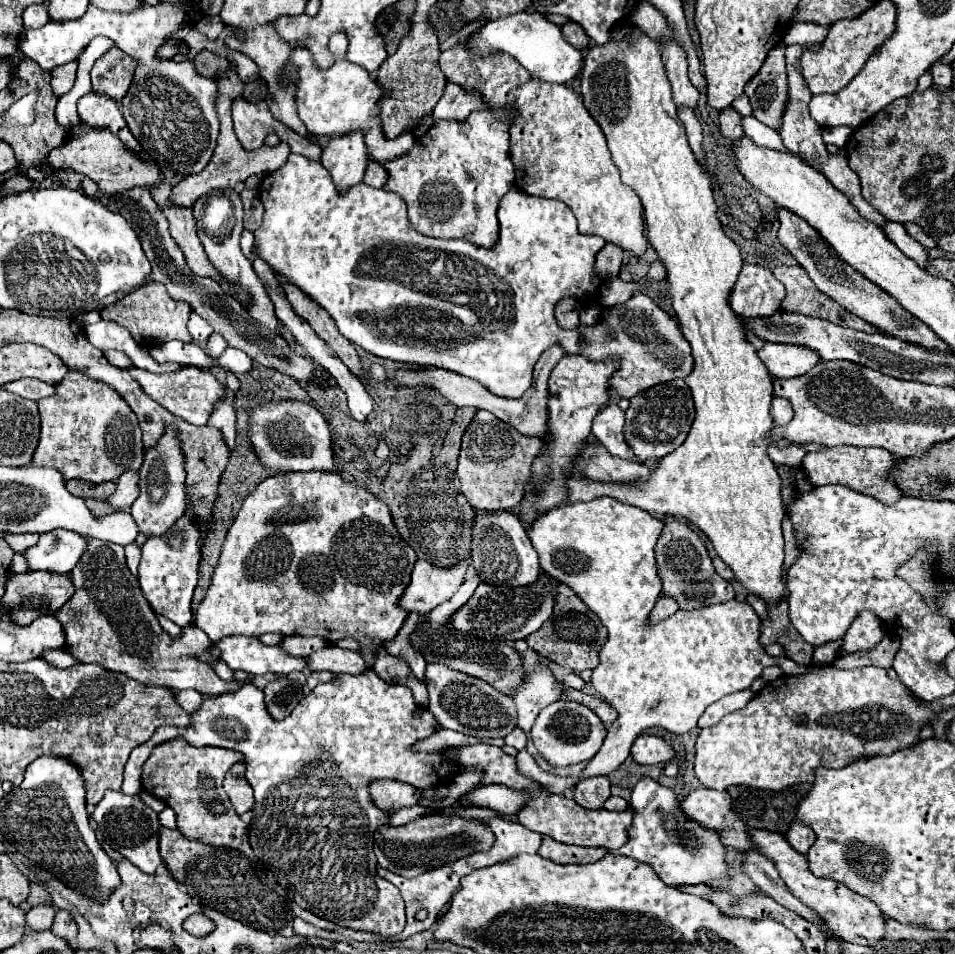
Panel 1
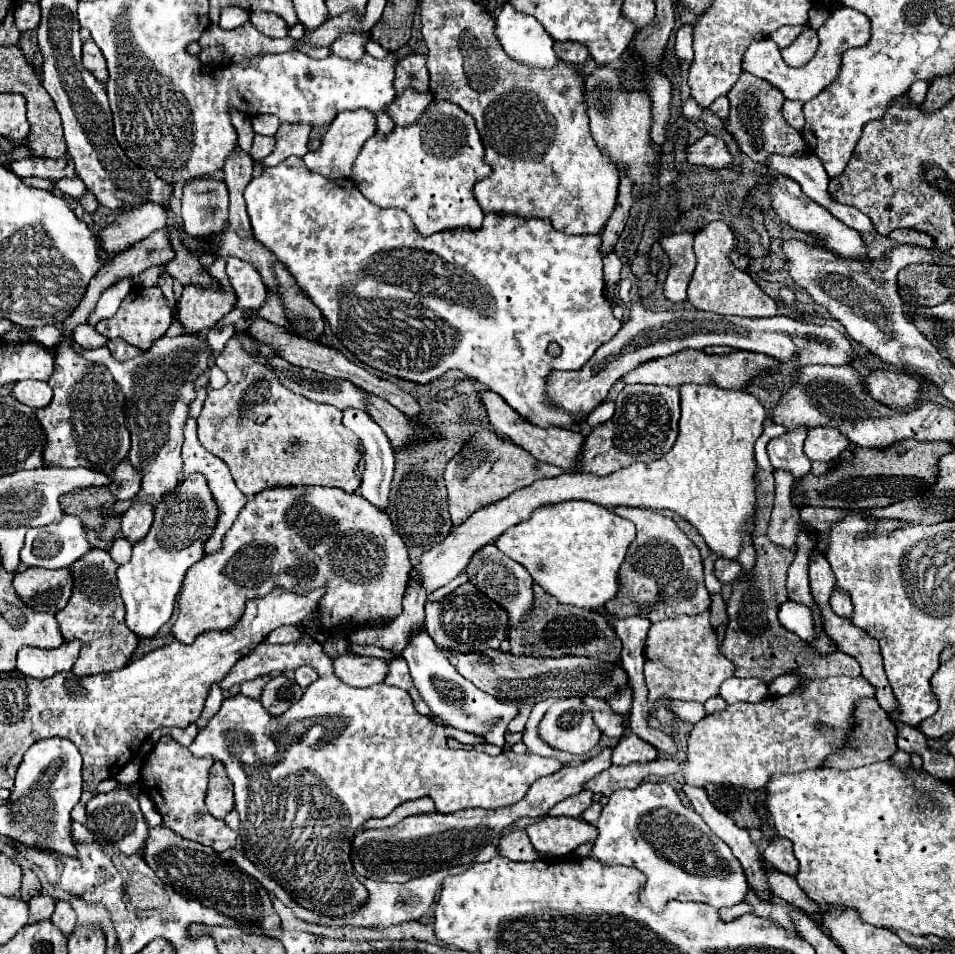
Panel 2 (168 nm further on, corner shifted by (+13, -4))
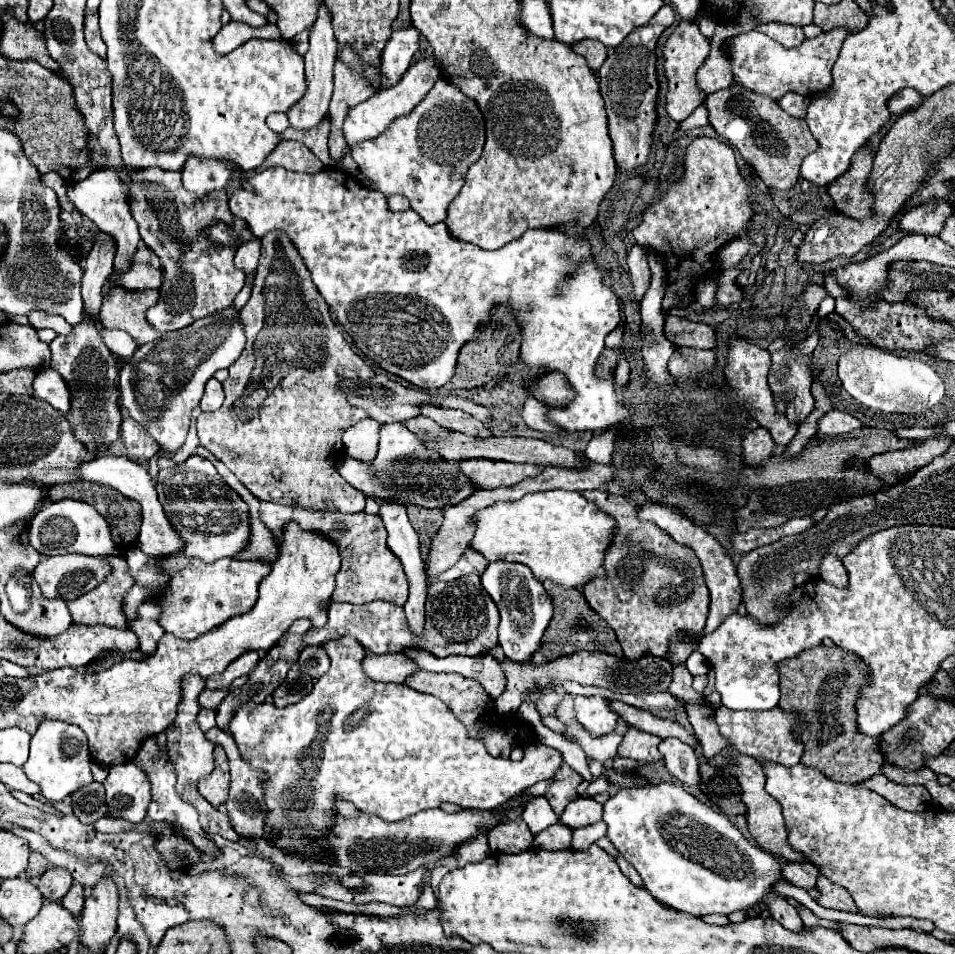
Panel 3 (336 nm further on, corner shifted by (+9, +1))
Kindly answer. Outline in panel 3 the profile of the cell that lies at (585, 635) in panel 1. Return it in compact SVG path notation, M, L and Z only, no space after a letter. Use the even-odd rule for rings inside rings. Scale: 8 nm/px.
M544 581L544 589L552 599L554 615L550 625L544 631L542 647L534 655L534 663L542 663L546 659L554 659L560 655L572 655L576 651L604 651L612 655L622 655L622 647L616 639L616 633L602 621L602 617L586 603L584 595L578 589L564 589L552 581ZM556 641L556 643L554 643Z

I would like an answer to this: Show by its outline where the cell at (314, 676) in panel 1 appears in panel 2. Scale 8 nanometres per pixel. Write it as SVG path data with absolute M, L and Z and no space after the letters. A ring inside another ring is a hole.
M298 668L296 670L296 682L302 686L302 688L306 688L314 678L318 678L318 674L314 672L314 668Z

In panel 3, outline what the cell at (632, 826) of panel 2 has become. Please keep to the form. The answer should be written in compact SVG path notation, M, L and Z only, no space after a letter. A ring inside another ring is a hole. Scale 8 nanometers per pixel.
M656 783L616 791L604 803L604 823L608 825L606 837L618 853L634 865L654 899L678 911L700 917L710 913L730 915L732 911L750 909L762 901L768 887L772 887L780 877L780 861L774 855L750 845L722 813L706 807L674 783Z

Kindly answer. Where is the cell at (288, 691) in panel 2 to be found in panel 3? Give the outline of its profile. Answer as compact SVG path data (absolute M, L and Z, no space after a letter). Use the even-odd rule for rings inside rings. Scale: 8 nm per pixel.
M290 671L288 677L282 681L282 685L276 687L276 691L272 693L274 705L276 707L286 707L292 703L298 703L302 697L306 697L312 691L314 681L302 673L302 671Z

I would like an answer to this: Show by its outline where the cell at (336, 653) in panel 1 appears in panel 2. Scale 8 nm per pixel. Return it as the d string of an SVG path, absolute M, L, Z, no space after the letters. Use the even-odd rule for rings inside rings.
M342 654L334 658L334 670L342 682L354 688L366 688L384 682L388 674L388 662L380 658Z

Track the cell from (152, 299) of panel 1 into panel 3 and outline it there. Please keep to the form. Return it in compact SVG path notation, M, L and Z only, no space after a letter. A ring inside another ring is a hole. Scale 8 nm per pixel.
M122 287L114 289L112 295L102 303L100 323L106 329L122 329L138 345L150 343L158 339L158 331L146 323L146 309L154 307L158 299L158 289L142 289L142 291L126 291Z

